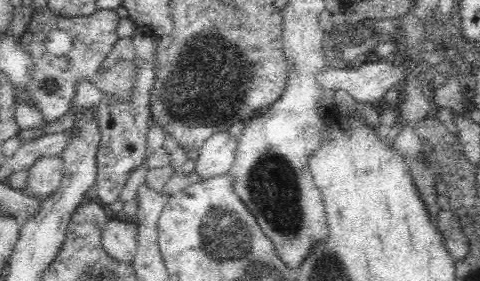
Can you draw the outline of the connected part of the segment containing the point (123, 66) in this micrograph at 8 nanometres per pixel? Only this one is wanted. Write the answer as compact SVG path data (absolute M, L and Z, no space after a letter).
M136 58L133 61L120 59L111 65L104 73L99 69L91 76L91 83L105 95L113 95L119 101L126 103L131 90L135 86L134 74L136 73Z

